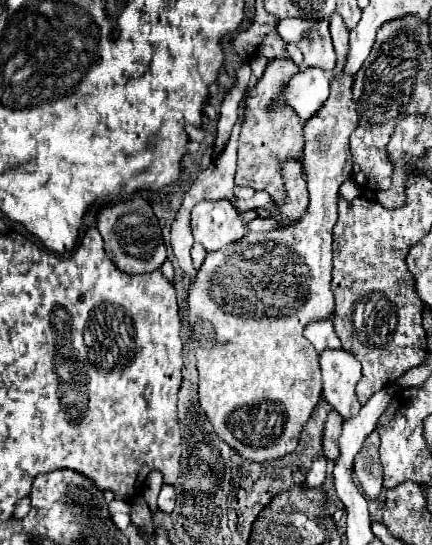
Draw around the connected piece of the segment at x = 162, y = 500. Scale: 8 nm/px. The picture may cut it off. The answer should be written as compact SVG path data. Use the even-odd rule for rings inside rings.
M162 486L160 496L158 496L158 510L170 514L174 510L174 500L176 500L176 492L172 486Z

